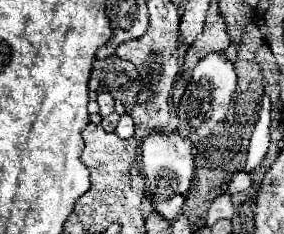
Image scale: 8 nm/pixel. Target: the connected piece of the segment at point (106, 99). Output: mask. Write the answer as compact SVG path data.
M99 93L97 103L101 107L101 111L99 111L101 117L107 117L107 115L111 115L115 111L115 99L109 93Z

